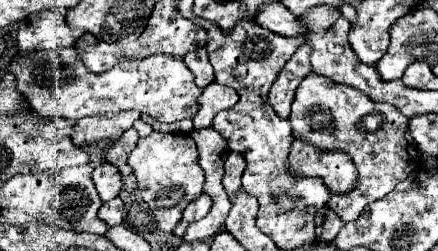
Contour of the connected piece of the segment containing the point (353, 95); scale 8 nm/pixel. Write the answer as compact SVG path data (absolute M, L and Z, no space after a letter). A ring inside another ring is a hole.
M311 72L301 82L299 94L291 106L289 122L293 136L309 140L309 144L317 144L317 148L325 148L325 152L345 152L353 158L359 172L357 188L345 196L329 198L329 208L333 208L343 222L357 220L371 202L381 200L405 180L421 160L407 126L409 120L395 106L373 102L361 90L349 88L347 84L333 84L331 80L325 80L325 76L317 76L317 72Z

